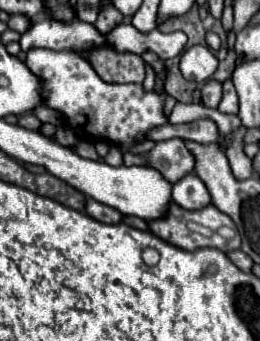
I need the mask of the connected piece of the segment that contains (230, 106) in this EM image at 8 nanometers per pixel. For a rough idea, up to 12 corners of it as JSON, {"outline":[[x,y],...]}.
{"outline":[[231,80],[223,82],[217,110],[237,114],[237,92]]}

